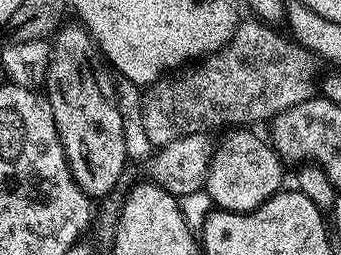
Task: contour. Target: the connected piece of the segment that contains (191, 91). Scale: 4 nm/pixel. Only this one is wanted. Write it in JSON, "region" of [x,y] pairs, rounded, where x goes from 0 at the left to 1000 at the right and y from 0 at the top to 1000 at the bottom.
{"region":[[[739,82],[698,86],[680,161],[657,196],[598,231],[581,275],[487,302],[434,341],[413,435],[419,502],[431,502],[431,549],[443,549],[449,576],[490,573],[548,533],[636,518],[645,494],[742,502],[751,478],[786,482],[842,439],[842,424],[921,380],[921,341],[918,353],[906,341],[894,275],[856,188],[783,106],[792,98]]]}

